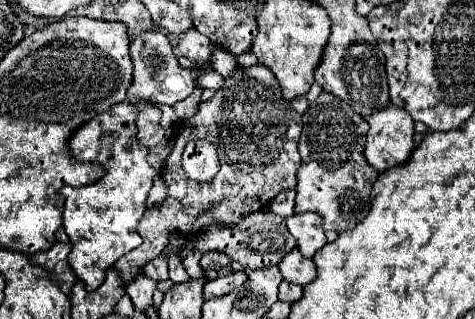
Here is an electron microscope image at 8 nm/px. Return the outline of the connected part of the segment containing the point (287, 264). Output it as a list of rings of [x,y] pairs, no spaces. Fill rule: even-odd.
[[[295,247],[293,251],[289,251],[289,253],[281,259],[279,271],[281,271],[281,275],[283,275],[285,281],[297,283],[297,285],[307,285],[307,283],[311,283],[311,281],[317,277],[313,259],[305,259],[305,257],[297,251],[297,247]]]

